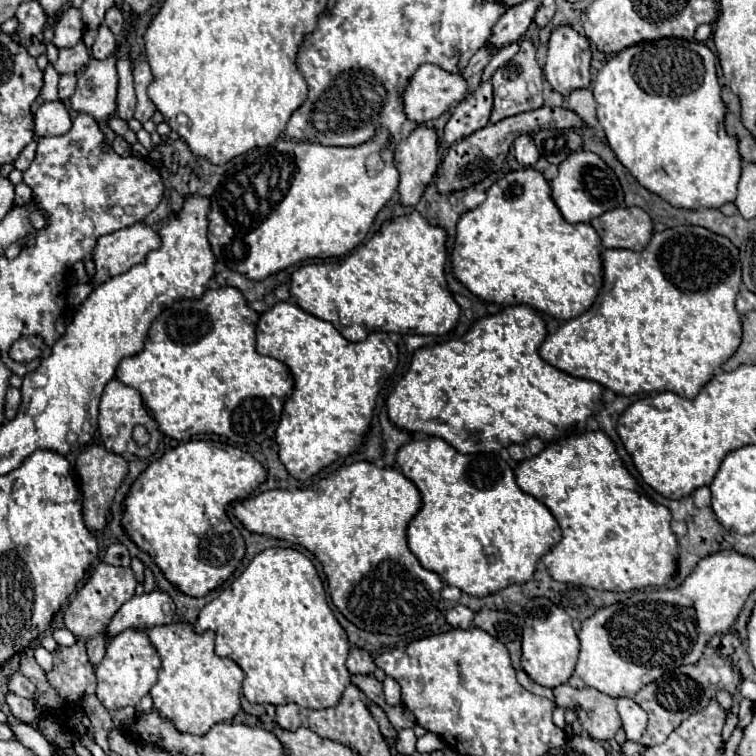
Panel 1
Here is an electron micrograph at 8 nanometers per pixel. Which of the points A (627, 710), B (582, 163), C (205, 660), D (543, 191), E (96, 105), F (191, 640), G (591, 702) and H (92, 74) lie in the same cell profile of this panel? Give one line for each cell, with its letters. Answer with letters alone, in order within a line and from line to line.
A
B
C F
D
E H
G

